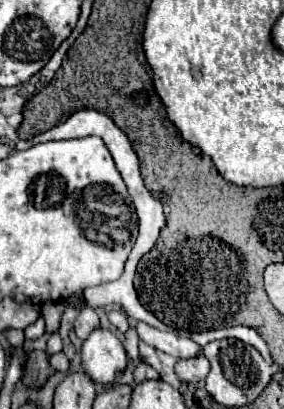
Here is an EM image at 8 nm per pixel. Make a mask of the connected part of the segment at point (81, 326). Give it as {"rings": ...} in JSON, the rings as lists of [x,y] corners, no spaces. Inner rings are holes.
{"rings":[[[86,305],[86,307],[80,309],[80,313],[78,313],[76,321],[74,321],[74,331],[84,341],[90,335],[90,331],[94,331],[98,325],[100,325],[100,321],[98,321],[96,311]]]}

